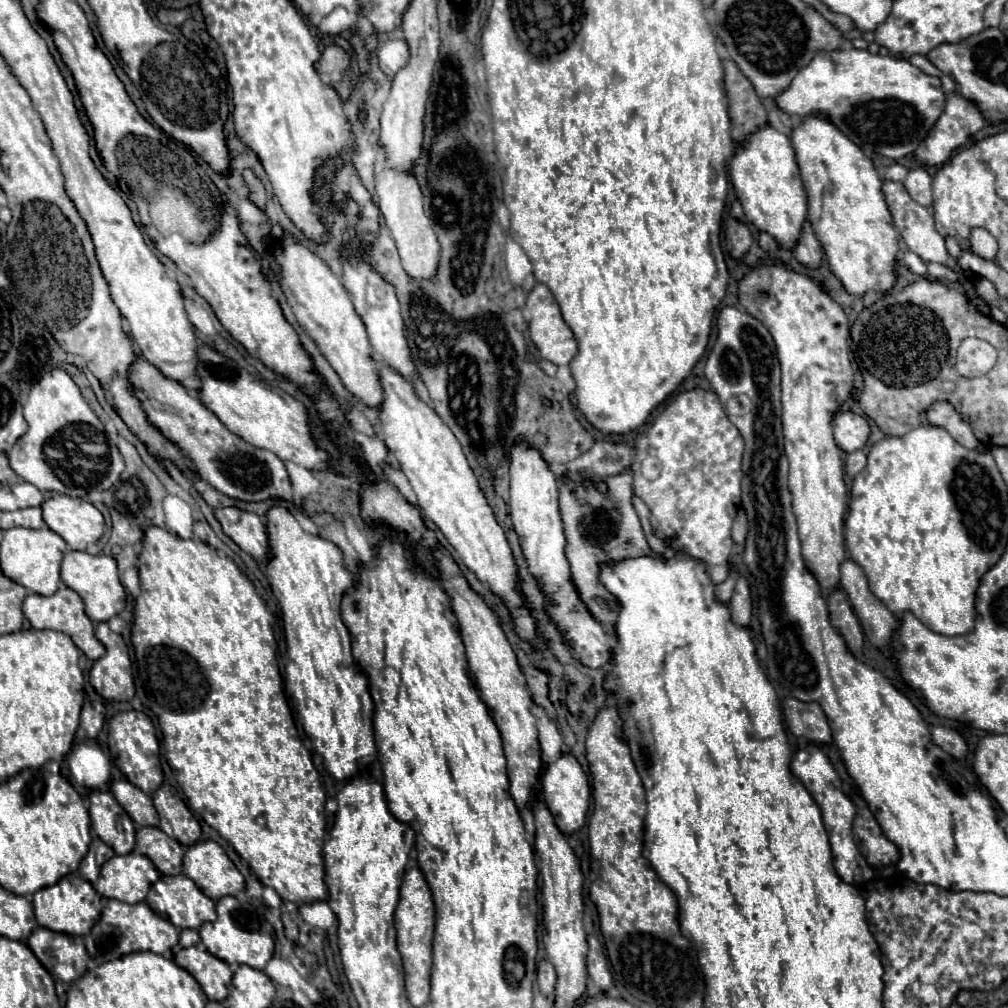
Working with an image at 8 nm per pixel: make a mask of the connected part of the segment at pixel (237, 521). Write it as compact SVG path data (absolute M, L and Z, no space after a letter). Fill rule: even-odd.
M217 508L217 520L223 526L223 532L259 564L269 562L269 536L267 526L257 514L239 510L239 508Z

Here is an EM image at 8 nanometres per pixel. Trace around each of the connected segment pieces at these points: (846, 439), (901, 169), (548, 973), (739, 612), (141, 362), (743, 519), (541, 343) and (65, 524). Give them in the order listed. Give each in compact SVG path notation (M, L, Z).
M839 410L833 416L833 436L837 446L843 452L855 452L861 450L869 438L869 424L865 418L849 412Z
M893 164L893 166L889 166L885 170L885 180L899 180L899 182L903 182L905 176L907 176L907 172L909 170L903 164Z
M541 960L539 968L537 968L537 984L539 984L541 994L551 998L553 990L555 990L555 982L557 982L557 976L555 976L553 964L547 962L547 960Z
M739 576L737 586L735 586L735 594L729 600L729 608L731 608L731 616L733 622L739 626L747 626L749 618L751 618L751 590L749 584L743 576Z
M139 356L137 362L131 366L129 380L143 404L143 410L149 416L149 422L155 424L171 442L175 442L187 458L191 458L197 474L205 482L235 500L293 500L293 490L283 460L279 460L273 452L259 450L233 434L213 412L209 412L199 402L197 396L189 396L189 392L181 384L165 378L143 356Z
M739 508L737 516L735 516L735 522L733 522L733 540L735 544L745 544L745 536L747 536L747 516L745 516L745 510Z
M537 284L531 290L527 308L531 314L531 340L537 344L541 358L553 364L569 364L577 354L577 340L545 284Z
M53 494L43 502L43 520L49 530L57 532L71 550L85 550L103 536L105 520L87 500Z

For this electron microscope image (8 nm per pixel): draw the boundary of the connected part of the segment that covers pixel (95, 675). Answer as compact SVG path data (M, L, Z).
M105 622L97 624L95 636L107 648L107 654L93 664L89 672L91 686L105 700L129 702L135 694L135 684L131 676L131 660L123 638L111 632Z

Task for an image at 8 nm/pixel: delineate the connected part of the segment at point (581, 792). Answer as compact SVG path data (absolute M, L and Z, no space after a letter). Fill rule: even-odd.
M571 754L559 756L559 760L547 768L547 772L543 774L543 780L541 780L541 794L543 794L545 806L553 814L557 828L565 836L573 834L575 830L579 830L585 824L585 816L587 816L587 808L589 808L589 794L591 794L589 780L587 780L581 764Z

